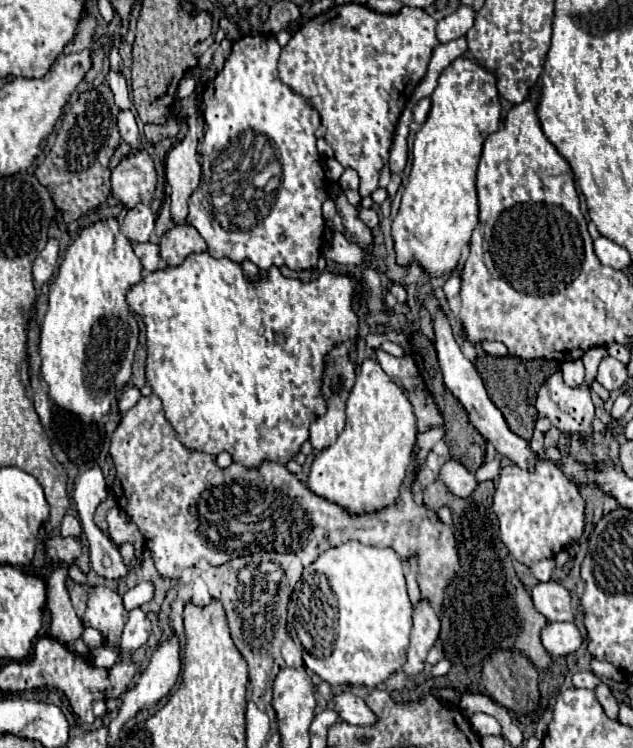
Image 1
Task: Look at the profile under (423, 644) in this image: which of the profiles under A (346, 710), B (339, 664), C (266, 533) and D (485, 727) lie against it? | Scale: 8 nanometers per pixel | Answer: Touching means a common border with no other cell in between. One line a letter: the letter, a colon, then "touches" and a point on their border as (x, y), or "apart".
A: apart
B: touches (409, 638)
C: touches (429, 602)
D: apart

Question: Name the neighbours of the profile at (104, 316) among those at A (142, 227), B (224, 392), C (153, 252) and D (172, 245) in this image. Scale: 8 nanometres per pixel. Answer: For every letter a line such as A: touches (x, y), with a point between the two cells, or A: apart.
A: touches (125, 235)
B: touches (129, 290)
C: touches (138, 258)
D: apart

